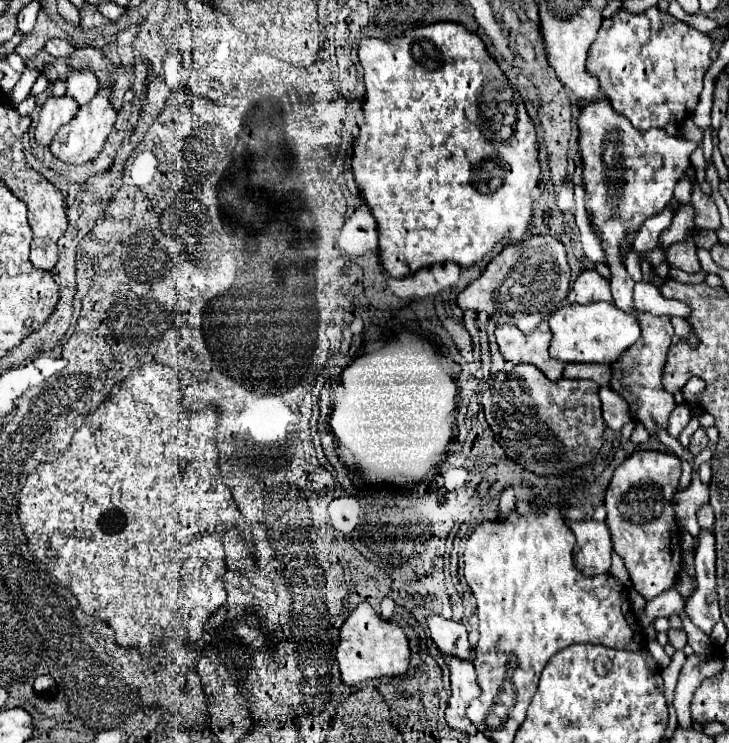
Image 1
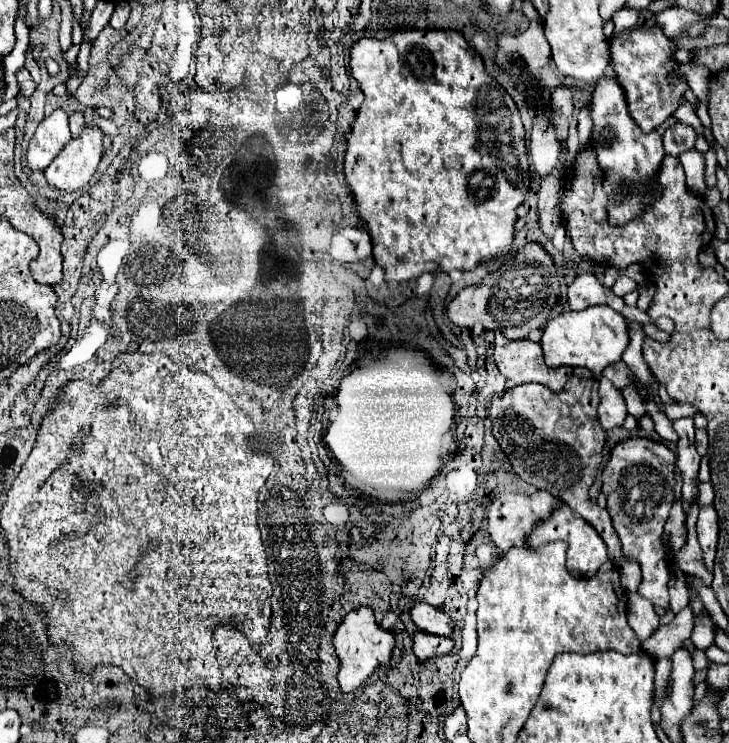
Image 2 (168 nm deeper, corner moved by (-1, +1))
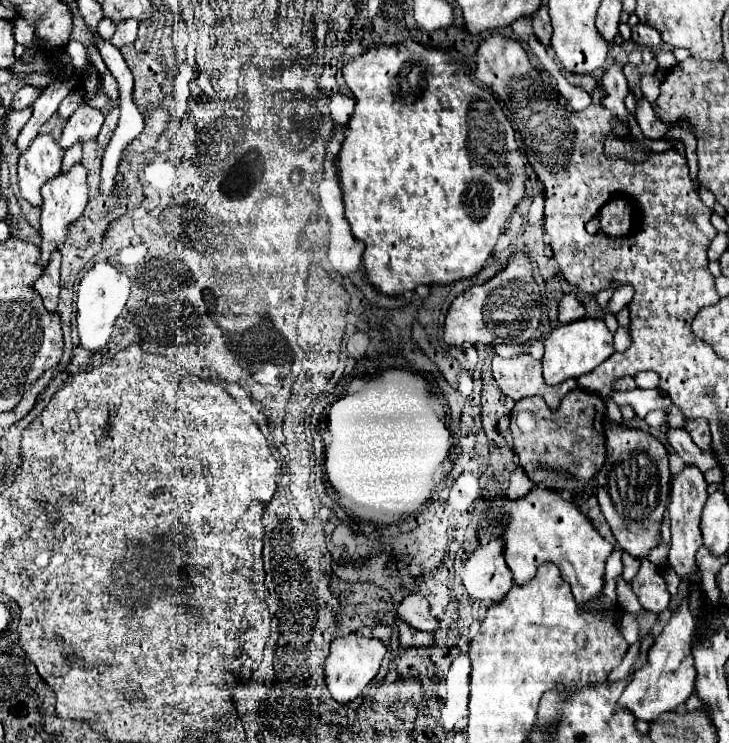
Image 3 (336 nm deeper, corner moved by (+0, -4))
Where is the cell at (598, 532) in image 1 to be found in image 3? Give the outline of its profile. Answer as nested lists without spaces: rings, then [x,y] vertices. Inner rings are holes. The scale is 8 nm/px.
[[[534,488],[520,500],[498,498],[490,510],[490,522],[500,520],[502,516],[508,518],[508,526],[504,526],[504,556],[516,584],[526,584],[540,564],[552,562],[570,584],[578,604],[584,606],[600,596],[604,586],[604,564],[614,546],[598,534],[572,500],[546,488]]]

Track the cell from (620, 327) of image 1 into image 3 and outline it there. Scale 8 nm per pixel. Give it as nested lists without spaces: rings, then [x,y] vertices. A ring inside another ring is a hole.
[[[580,318],[576,322],[554,328],[546,336],[544,346],[546,346],[546,352],[542,358],[542,370],[544,370],[544,380],[548,384],[562,384],[568,378],[588,374],[614,354],[612,332],[598,318]]]

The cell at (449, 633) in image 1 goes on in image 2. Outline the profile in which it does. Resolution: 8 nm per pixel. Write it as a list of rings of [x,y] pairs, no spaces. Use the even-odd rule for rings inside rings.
[[[413,603],[411,609],[411,619],[413,623],[425,631],[425,633],[433,633],[433,635],[441,635],[441,637],[451,637],[453,635],[453,621],[441,613],[439,609],[435,609],[429,603]]]

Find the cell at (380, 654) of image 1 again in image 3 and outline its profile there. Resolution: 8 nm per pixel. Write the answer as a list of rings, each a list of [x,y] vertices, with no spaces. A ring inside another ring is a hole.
[[[356,632],[348,634],[348,636],[334,638],[330,644],[330,656],[326,660],[326,676],[324,676],[332,698],[340,704],[348,704],[354,698],[358,698],[362,694],[364,686],[378,674],[384,654],[386,654],[386,646],[382,640],[366,638]]]

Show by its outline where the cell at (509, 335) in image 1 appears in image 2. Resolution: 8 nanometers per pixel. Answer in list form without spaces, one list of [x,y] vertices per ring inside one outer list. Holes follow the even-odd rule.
[[[495,331],[495,365],[515,385],[541,383],[551,391],[561,391],[573,369],[559,367],[553,371],[541,359],[541,345],[529,339],[511,341]]]

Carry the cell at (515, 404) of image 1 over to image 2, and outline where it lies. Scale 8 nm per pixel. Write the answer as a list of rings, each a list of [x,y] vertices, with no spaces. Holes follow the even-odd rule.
[[[573,375],[561,393],[553,393],[539,383],[513,387],[505,395],[489,401],[489,417],[493,423],[493,435],[509,457],[513,471],[537,489],[549,491],[589,521],[603,537],[609,549],[609,559],[617,561],[623,553],[619,537],[611,525],[611,517],[607,509],[597,507],[589,499],[589,487],[593,485],[601,465],[607,441],[607,435],[597,419],[599,401],[599,383],[595,379],[581,379]]]

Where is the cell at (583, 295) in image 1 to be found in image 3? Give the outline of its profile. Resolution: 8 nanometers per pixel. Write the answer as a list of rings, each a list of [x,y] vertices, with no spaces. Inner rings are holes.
[[[564,294],[562,300],[560,300],[558,312],[560,312],[558,320],[560,320],[562,324],[568,324],[568,322],[576,322],[576,320],[584,318],[586,308],[578,302],[578,298],[576,298],[574,294]]]

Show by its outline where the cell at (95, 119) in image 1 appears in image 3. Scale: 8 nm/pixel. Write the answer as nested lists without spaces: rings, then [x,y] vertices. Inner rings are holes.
[[[74,164],[68,172],[60,172],[48,184],[42,188],[42,220],[40,220],[40,234],[42,234],[42,256],[40,256],[40,266],[46,266],[50,260],[52,250],[60,248],[60,244],[66,238],[68,226],[84,212],[88,204],[88,182],[86,182],[86,166],[84,164]]]

